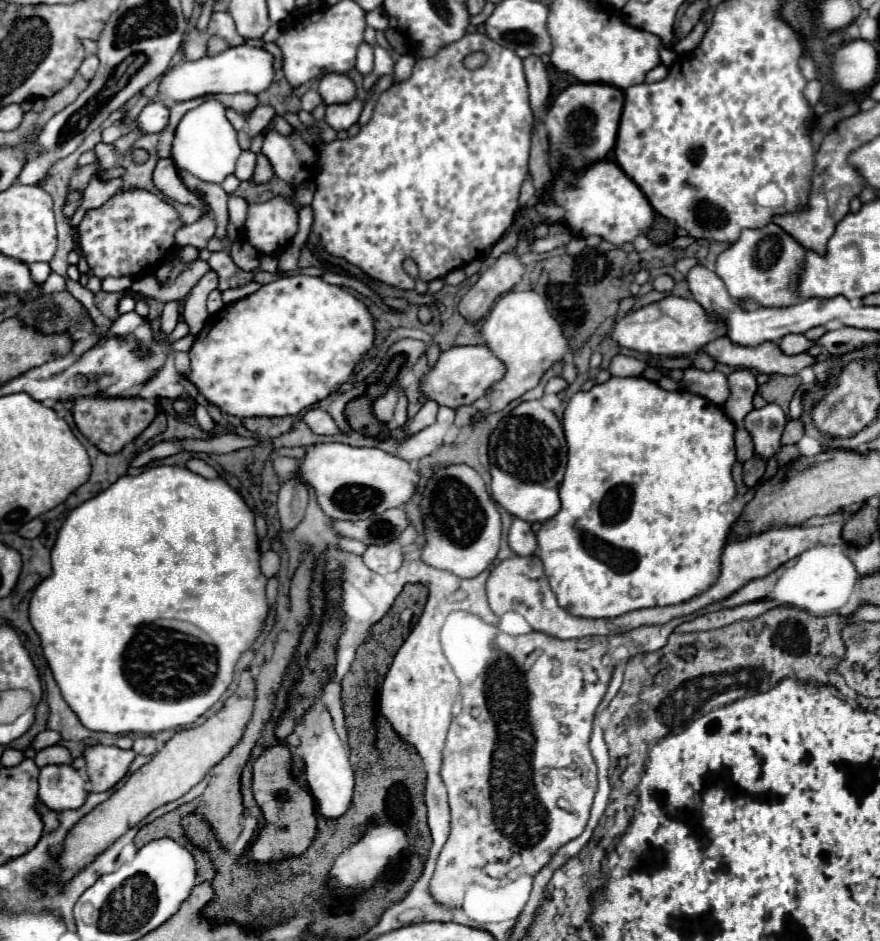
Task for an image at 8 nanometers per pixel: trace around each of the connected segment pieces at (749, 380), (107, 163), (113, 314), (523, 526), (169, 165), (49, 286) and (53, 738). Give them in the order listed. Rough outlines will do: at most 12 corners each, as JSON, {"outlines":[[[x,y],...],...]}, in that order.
{"outlines":[[[750,370],[728,374],[730,398],[724,412],[742,424],[758,390]],[[104,142],[94,146],[102,170],[118,160],[112,144]],[[124,292],[94,294],[100,312],[114,322]],[[514,518],[510,548],[520,556],[536,552],[536,534],[526,520]],[[170,158],[158,160],[154,184],[178,203],[208,208],[184,186]],[[56,272],[40,286],[40,292],[52,294],[66,290],[66,278]],[[44,730],[32,740],[30,748],[38,750],[60,742],[60,734]]]}

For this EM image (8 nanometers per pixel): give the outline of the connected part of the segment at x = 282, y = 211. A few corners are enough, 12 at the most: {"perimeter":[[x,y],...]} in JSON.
{"perimeter":[[288,198],[248,206],[244,240],[280,252],[298,230]]}

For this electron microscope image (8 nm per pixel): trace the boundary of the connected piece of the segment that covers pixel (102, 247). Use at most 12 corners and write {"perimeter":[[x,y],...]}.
{"perimeter":[[142,188],[78,226],[92,274],[150,274],[174,252],[178,212]]}

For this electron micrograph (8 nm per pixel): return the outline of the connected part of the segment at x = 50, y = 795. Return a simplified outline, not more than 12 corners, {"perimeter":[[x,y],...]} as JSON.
{"perimeter":[[44,766],[38,796],[54,812],[80,808],[86,782],[72,766]]}

